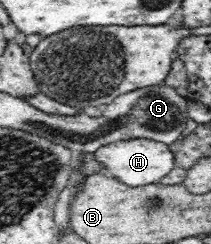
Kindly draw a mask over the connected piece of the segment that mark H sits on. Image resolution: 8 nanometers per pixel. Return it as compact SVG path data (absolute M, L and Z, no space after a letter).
M149 139L119 140L97 148L90 157L101 165L97 170L101 175L119 180L129 187L141 187L158 183L176 167L173 163L173 153L167 146L168 144Z

